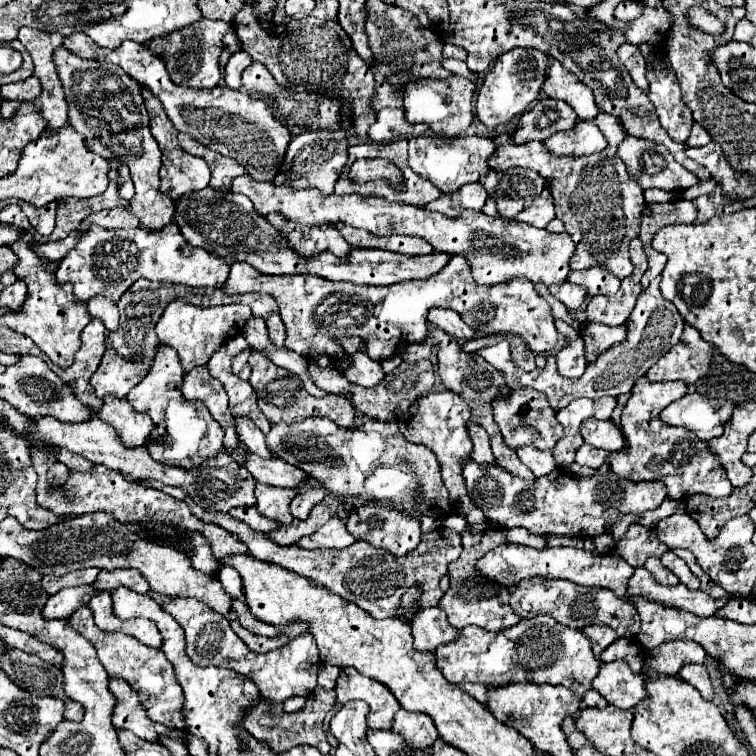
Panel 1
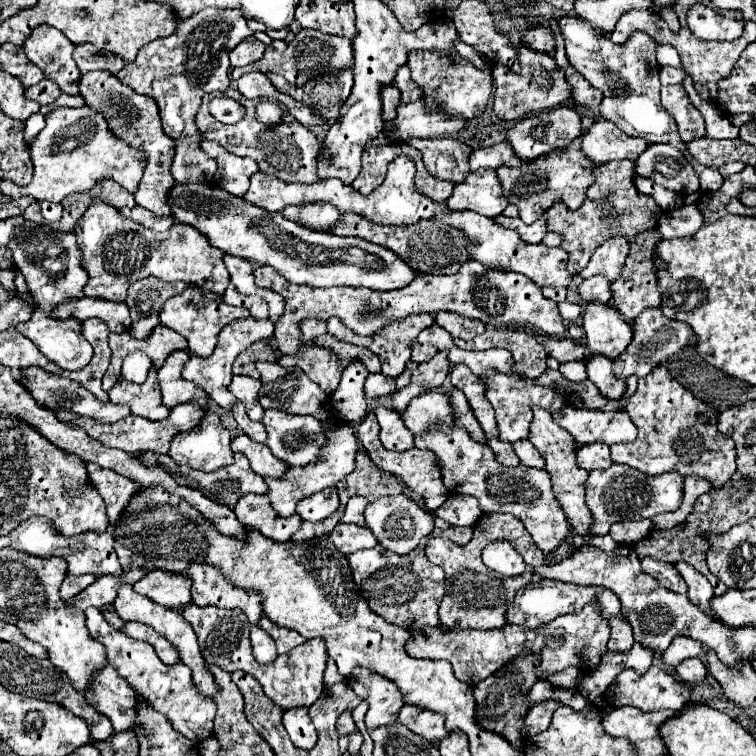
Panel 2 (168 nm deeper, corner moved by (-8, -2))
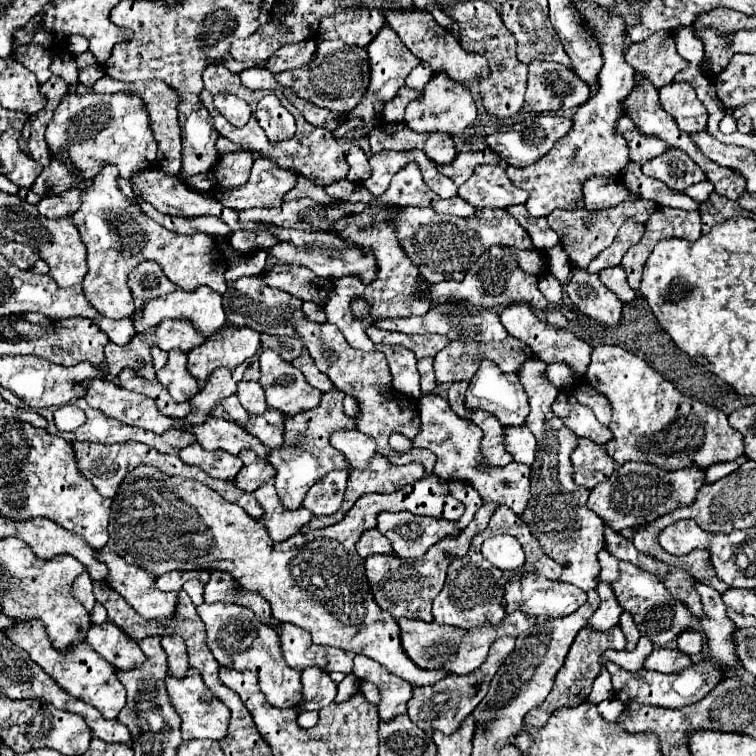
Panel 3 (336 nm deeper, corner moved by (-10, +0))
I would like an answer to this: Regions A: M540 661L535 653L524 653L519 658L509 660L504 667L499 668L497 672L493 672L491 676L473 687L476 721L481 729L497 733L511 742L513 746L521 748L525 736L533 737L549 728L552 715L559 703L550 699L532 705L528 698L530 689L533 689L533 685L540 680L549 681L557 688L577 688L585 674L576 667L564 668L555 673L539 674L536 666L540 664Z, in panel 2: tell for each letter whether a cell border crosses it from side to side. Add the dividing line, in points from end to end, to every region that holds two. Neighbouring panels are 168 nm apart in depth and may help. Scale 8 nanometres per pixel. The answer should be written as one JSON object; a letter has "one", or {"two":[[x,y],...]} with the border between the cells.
{"A":{"two":[[532,705],[523,718],[522,731],[525,735]]}}

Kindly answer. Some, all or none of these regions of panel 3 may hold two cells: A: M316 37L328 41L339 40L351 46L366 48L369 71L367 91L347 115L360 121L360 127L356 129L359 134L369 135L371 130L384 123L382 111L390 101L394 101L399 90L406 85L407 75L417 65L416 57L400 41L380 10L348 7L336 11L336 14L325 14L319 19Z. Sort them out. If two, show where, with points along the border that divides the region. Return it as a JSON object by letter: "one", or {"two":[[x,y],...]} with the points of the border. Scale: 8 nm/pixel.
{"A":{"two":[[385,20],[375,34],[366,47]]}}

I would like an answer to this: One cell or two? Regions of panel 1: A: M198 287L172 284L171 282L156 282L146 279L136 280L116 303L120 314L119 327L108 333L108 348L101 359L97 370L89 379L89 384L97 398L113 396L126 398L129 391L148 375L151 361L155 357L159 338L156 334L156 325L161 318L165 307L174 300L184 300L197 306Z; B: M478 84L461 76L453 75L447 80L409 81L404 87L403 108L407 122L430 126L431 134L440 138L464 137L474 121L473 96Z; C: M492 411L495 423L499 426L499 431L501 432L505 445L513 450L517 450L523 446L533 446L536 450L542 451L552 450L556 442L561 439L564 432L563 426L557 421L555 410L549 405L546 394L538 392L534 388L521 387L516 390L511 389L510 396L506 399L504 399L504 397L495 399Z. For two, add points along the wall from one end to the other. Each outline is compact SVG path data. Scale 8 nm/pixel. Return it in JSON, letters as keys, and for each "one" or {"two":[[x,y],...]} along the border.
{"A":{"two":[[109,341],[120,357],[133,362],[150,362]]},"B":"one","C":"one"}

